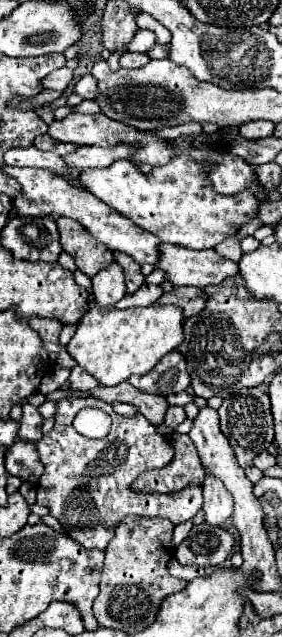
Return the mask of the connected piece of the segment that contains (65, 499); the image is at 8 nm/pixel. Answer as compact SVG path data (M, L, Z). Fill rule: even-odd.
M63 398L57 402L57 414L55 414L55 426L53 430L43 436L37 442L37 450L39 450L39 458L45 466L45 472L37 484L37 504L49 508L49 514L55 516L59 520L59 524L63 526L63 530L79 544L87 546L87 548L97 548L97 550L105 550L107 544L111 542L111 538L115 536L115 526L119 526L119 522L127 516L145 516L145 518L167 518L173 524L181 524L191 520L201 508L203 508L203 496L201 496L201 486L191 484L185 486L183 490L175 492L175 494L141 494L141 492L133 492L131 490L131 482L145 470L153 470L153 468L163 468L167 466L173 456L175 450L171 446L171 440L167 440L163 434L157 432L157 428L143 416L143 414L133 414L133 416L119 416L113 412L111 404L99 400L99 398ZM83 408L101 408L105 412L109 412L109 416L113 418L111 424L111 432L109 436L105 436L103 440L89 440L83 438L81 434L77 434L71 426L75 414Z

